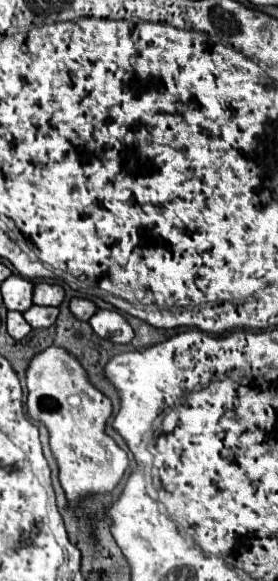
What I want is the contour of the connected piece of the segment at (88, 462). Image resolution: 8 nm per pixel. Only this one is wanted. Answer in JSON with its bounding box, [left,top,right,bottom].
[26,345,128,503]

